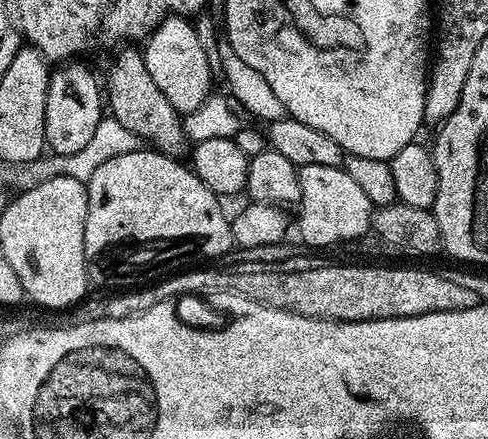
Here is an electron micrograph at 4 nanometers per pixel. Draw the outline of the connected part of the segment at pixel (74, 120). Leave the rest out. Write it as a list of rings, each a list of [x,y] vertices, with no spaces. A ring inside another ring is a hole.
[[[74,59],[69,63],[62,63],[50,74],[48,83],[48,103],[44,103],[44,135],[46,136],[46,149],[51,154],[73,155],[83,150],[92,135],[95,134],[96,127],[104,116],[104,89],[94,78],[94,73],[86,65],[81,65],[81,60]]]

